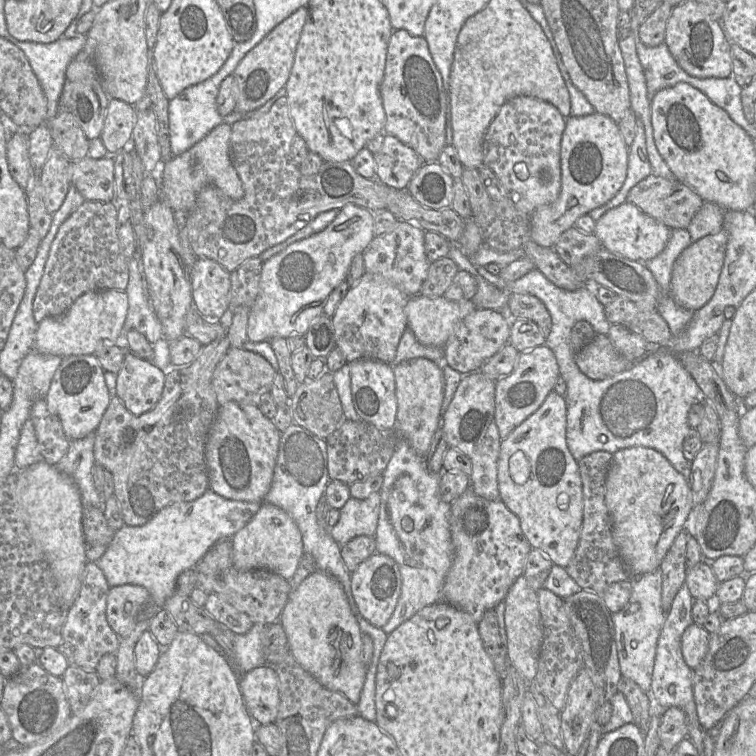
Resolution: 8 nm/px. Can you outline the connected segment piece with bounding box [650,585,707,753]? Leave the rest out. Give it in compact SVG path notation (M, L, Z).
M684 585L677 593L669 612L666 614L666 620L658 639L650 691L653 692L655 699L665 709L675 706L683 710L688 729L687 738L693 742L698 753L700 753L704 752L704 749L700 748L699 743L707 731L703 729L698 719L693 694L693 670L686 664L681 648L684 631L694 623L692 619L694 601L695 599L691 596L689 589Z

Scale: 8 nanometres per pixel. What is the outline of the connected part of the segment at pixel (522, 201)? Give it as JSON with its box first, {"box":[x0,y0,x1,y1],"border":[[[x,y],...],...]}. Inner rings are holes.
{"box":[483,95,566,214],"border":[[[520,95],[506,101],[490,123],[483,140],[483,164],[490,168],[517,209],[530,214],[539,206],[554,202],[561,188],[560,149],[566,118],[551,103]]]}

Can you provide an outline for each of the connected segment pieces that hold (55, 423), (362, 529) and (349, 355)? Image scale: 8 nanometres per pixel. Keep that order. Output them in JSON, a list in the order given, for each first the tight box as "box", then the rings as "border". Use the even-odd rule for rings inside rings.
[{"box":[30,399,70,465],"border":[[[39,399],[31,408],[30,419],[44,461],[56,465],[67,453],[70,444],[59,418],[49,413],[45,399]]]},{"box":[329,492,380,546],"border":[[[374,492],[363,500],[350,496],[339,509],[339,520],[330,527],[329,533],[340,546],[357,536],[374,536],[379,511],[380,492]]]},{"box":[332,272,408,364],"border":[[[365,272],[357,285],[350,286],[332,316],[336,346],[346,363],[358,359],[374,359],[391,364],[400,338],[407,328],[408,299],[381,275]]]}]

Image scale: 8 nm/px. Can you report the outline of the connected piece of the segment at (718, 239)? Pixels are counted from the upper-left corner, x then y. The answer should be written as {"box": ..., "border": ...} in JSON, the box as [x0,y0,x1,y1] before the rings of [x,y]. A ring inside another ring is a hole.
{"box":[670,229,728,311],"border":[[[722,229],[717,234],[711,234],[698,241],[692,242],[676,259],[671,276],[670,292],[674,301],[681,307],[697,311],[704,306],[713,296],[719,276],[724,265],[725,252],[728,242],[728,234]]]}

